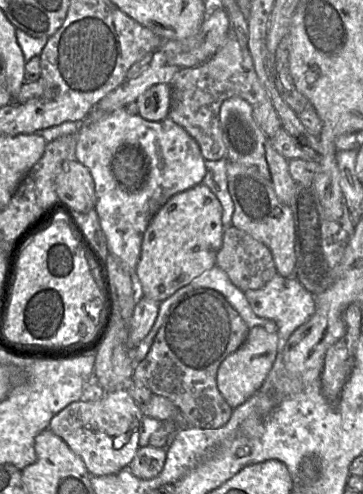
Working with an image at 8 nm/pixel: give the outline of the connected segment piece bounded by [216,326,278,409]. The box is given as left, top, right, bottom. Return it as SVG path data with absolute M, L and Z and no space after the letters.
M255 326L250 328L242 346L220 364L216 377L217 387L232 409L243 404L260 389L274 363L277 342L276 332L271 333L261 326Z

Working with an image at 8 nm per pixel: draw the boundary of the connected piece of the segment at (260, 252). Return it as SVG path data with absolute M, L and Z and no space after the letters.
M234 226L224 229L222 246L217 253L216 265L243 292L262 288L277 273L270 250L251 235Z

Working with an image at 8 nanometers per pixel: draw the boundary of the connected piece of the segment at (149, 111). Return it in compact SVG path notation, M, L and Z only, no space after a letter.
M156 84L141 94L136 104L139 116L147 121L162 121L170 110L170 87L168 84Z

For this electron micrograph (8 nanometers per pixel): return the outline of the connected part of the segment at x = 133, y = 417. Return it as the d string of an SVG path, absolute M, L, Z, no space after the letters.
M126 388L106 394L97 401L78 400L70 403L51 419L48 429L59 436L84 462L93 476L107 476L128 469L139 449L143 429L140 405Z

